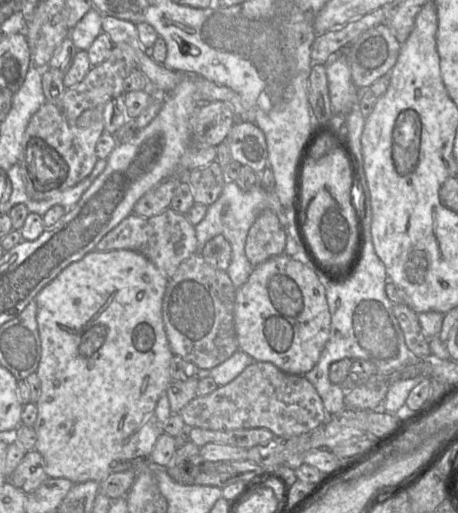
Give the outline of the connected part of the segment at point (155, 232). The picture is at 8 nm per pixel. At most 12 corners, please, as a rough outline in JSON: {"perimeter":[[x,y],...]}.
{"perimeter":[[169,207],[131,213],[95,250],[142,254],[169,279],[199,251],[195,226]]}

